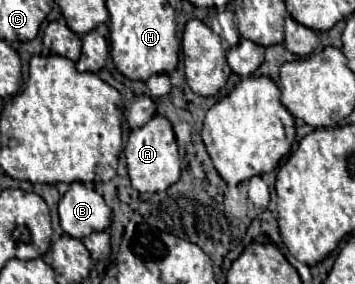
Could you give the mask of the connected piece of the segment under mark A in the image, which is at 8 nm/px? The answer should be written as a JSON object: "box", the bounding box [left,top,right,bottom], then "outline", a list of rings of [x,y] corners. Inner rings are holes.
{"box":[125,115,181,193],"outline":[[[153,115],[149,123],[131,131],[127,145],[125,145],[125,157],[127,157],[131,185],[141,193],[165,191],[169,185],[177,183],[179,179],[179,173],[181,173],[179,149],[175,143],[173,127],[163,115]]]}

